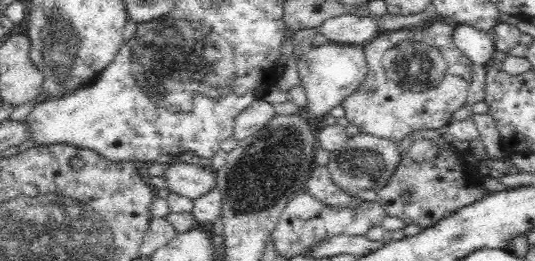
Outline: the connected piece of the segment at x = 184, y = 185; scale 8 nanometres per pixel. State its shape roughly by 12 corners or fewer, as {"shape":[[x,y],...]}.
{"shape":[[179,161],[164,174],[170,193],[194,201],[216,187],[213,170]]}

